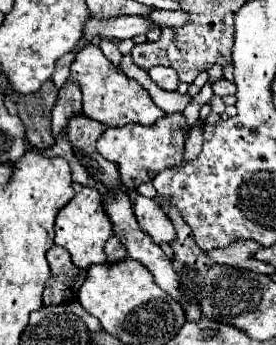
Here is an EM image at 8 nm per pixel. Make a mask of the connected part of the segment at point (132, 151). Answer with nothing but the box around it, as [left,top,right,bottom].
[98,113,186,189]

